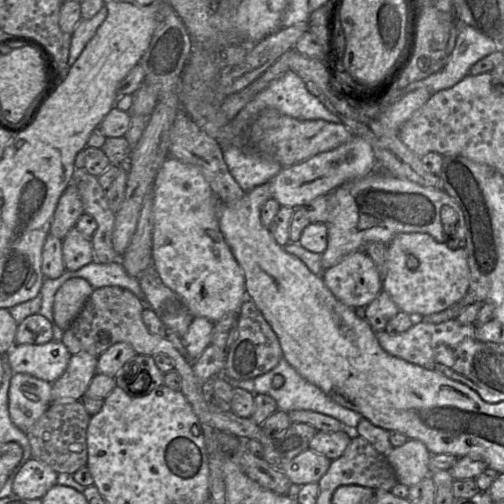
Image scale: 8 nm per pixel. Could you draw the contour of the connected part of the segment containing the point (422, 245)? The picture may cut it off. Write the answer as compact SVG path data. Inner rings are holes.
M401 233L387 244L386 273L382 277L382 291L387 292L399 310L414 318L439 313L458 303L469 292L470 270L465 247L451 249L426 233Z

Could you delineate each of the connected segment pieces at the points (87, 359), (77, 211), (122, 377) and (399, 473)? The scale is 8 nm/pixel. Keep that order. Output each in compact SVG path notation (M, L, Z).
M80 352L72 355L65 372L52 383L53 401L81 401L96 374L98 358Z
M70 182L58 201L51 223L50 234L63 240L69 230L75 227L83 213L83 203L78 188Z
M137 354L119 370L115 382L127 395L139 398L163 385L163 378L152 356Z
M408 439L403 445L393 447L386 458L395 472L397 481L411 487L430 475L431 456L424 443Z

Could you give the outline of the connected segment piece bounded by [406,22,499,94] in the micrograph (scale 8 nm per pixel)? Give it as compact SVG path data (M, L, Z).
M457 23L457 40L446 65L438 72L409 84L406 93L426 88L431 94L449 89L469 75L470 68L479 60L497 51L498 44L475 28Z

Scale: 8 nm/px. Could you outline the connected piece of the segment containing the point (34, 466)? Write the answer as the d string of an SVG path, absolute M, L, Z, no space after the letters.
M28 460L14 478L12 491L23 499L42 499L57 483L58 473L47 464Z

